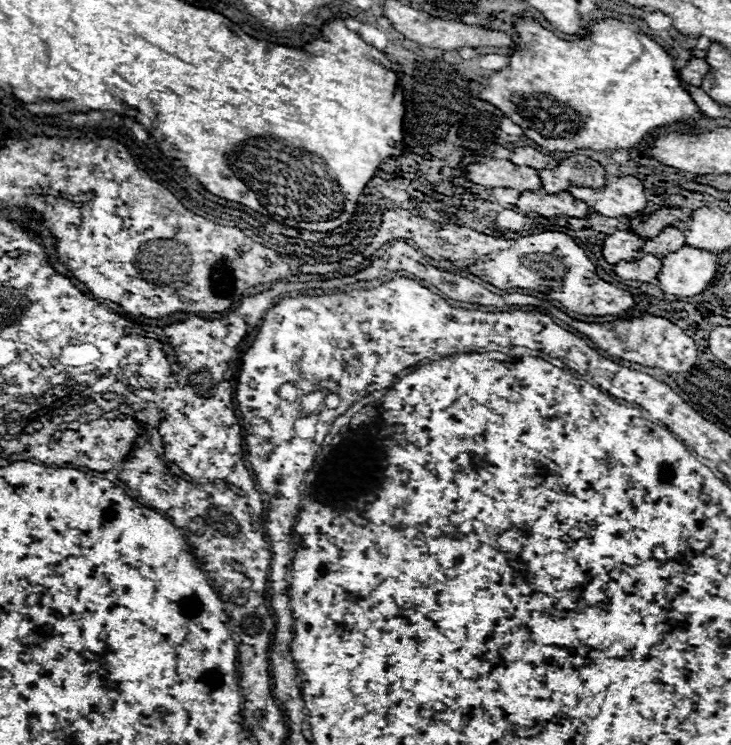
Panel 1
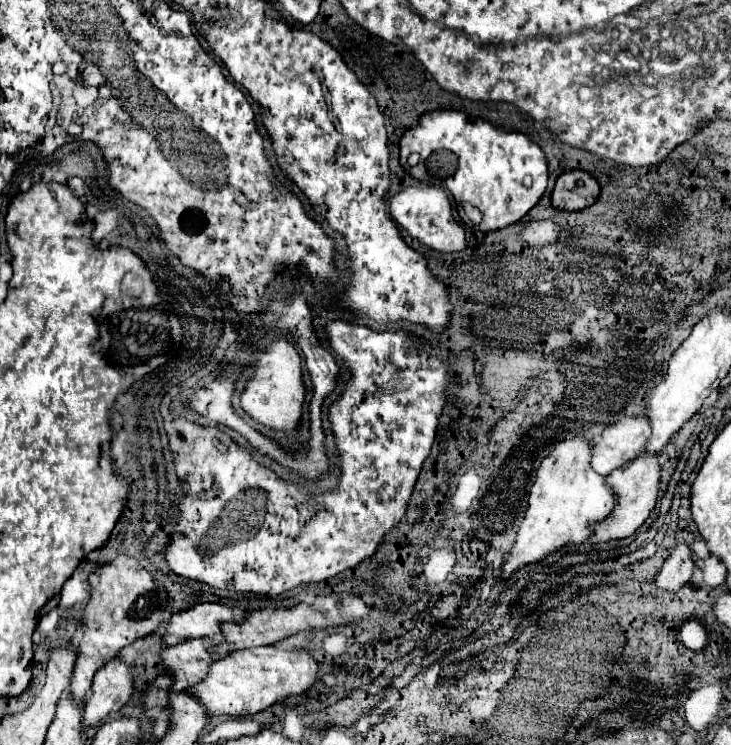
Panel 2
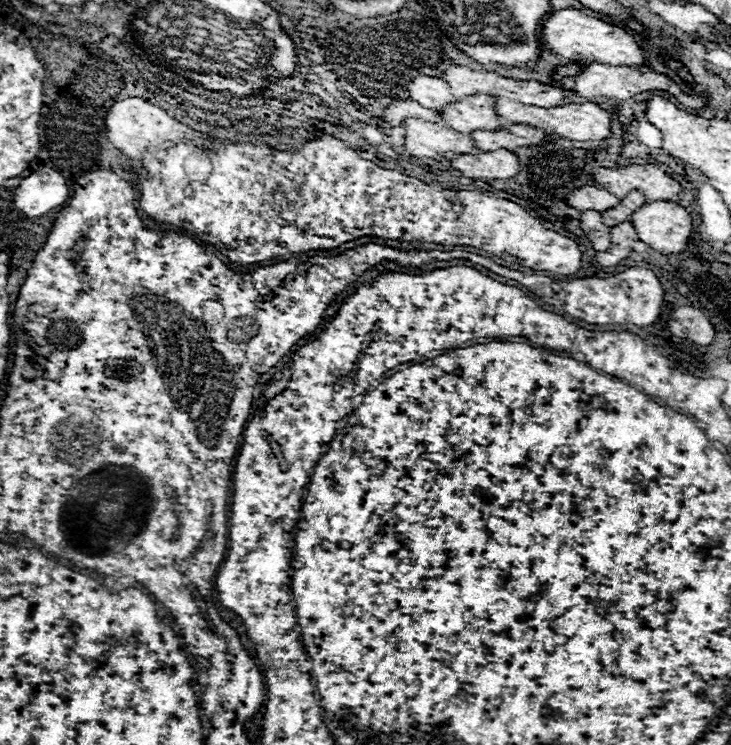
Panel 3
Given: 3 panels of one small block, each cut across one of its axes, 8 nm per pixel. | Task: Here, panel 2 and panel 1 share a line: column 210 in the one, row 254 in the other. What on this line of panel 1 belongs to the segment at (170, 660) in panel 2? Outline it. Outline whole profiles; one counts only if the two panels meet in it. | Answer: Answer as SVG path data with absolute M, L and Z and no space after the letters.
M668 226L666 230L660 230L658 236L648 238L644 244L644 254L654 254L658 258L662 258L668 252L676 252L678 248L682 248L684 242L684 234L678 228Z

